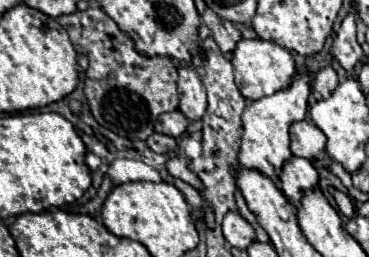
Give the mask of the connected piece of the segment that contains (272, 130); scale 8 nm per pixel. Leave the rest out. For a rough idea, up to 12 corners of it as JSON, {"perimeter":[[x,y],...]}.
{"perimeter":[[309,72],[249,100],[239,164],[279,182],[289,126],[305,120]]}

